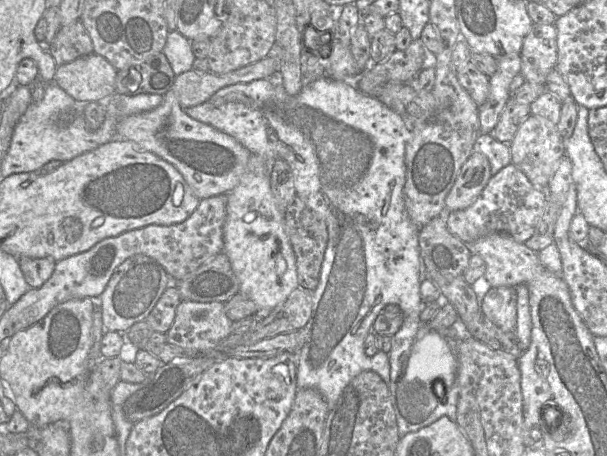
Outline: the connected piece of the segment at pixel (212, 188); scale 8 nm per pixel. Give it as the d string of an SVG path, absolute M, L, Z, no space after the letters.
M170 89L155 109L121 119L117 124L117 137L134 142L172 164L200 200L231 192L238 185L251 156L232 136L188 116Z

